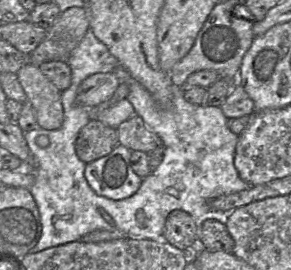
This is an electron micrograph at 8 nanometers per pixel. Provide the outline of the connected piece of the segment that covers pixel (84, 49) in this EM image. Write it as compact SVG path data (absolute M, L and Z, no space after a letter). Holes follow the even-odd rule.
M91 29L86 32L82 41L69 56L67 64L71 68L71 85L61 92L64 108L62 126L57 130L38 127L25 133L25 140L34 157L34 183L29 190L36 202L42 226L40 238L29 253L38 253L47 248L79 241L95 230L120 231L123 237L135 240L162 240L166 218L173 210L183 210L189 213L198 227L206 219L216 219L226 224L225 214L231 212L211 211L209 202L222 195L246 190L251 185L241 179L235 168L234 157L239 136L228 128L228 119L220 107L190 104L185 100L181 87L174 85L171 106L168 109L162 109L156 104L151 94L120 66L117 58L97 39ZM109 72L114 72L119 82L128 86L129 93L126 99L132 104L135 114L141 117L146 126L161 138L163 146L166 148L166 155L159 169L143 178L140 188L132 196L121 200L109 199L94 192L84 176L86 163L81 161L75 152L78 133L90 120L88 108L77 103L78 87L84 79L91 75ZM40 136L48 137L49 145L47 147L41 148L37 144L37 138Z

